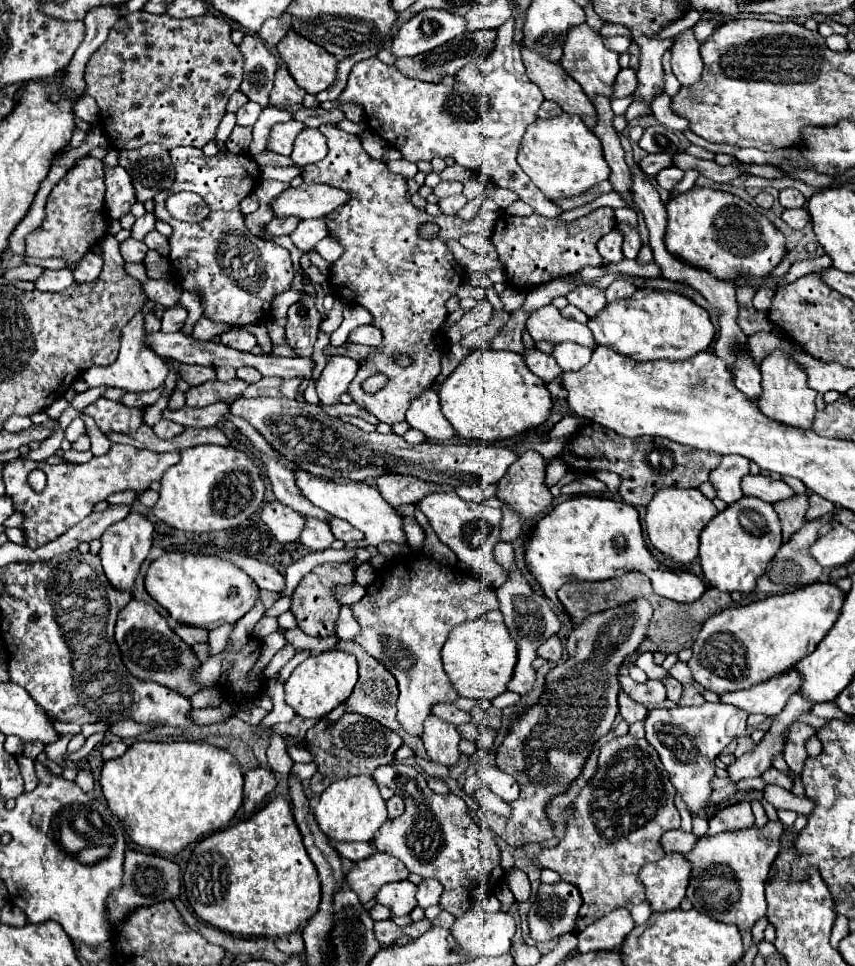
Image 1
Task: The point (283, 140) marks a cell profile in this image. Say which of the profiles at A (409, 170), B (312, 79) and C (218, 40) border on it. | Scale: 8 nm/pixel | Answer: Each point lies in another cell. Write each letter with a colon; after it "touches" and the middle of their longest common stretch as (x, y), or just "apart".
A: apart
B: apart
C: apart

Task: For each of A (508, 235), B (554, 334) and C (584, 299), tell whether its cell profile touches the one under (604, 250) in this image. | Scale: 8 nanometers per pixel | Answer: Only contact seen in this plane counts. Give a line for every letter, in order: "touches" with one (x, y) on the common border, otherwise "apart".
A: touches (598, 241)
B: apart
C: apart

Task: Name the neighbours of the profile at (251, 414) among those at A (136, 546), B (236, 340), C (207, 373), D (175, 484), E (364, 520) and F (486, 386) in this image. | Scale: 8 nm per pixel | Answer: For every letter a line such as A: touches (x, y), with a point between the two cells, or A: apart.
A: apart
B: apart
C: apart
D: apart
E: touches (331, 479)
F: touches (482, 442)

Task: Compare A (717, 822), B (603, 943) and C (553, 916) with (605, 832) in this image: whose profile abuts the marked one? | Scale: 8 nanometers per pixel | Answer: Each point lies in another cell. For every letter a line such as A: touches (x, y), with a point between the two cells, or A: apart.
A: apart
B: touches (604, 916)
C: touches (580, 896)

